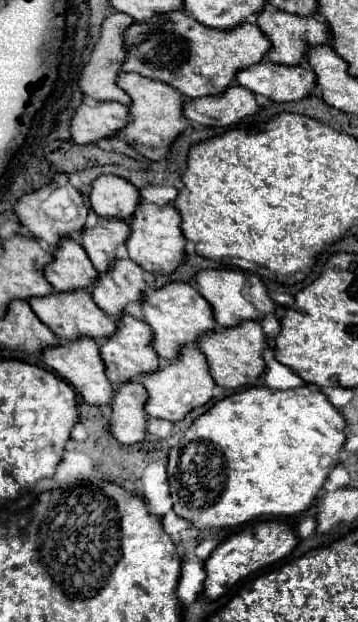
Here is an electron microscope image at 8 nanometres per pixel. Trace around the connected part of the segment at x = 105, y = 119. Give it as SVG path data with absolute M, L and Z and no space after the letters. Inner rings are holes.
M82 103L72 117L72 139L78 145L92 145L114 137L128 121L130 111L120 103Z

